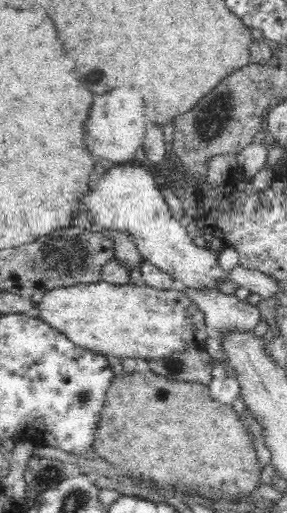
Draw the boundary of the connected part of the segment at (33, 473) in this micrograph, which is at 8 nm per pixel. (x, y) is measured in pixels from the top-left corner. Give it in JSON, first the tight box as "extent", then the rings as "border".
{"extent":[25,456,66,494],"border":[[[34,456],[25,471],[27,489],[38,494],[58,488],[66,478],[64,463],[56,458]]]}

